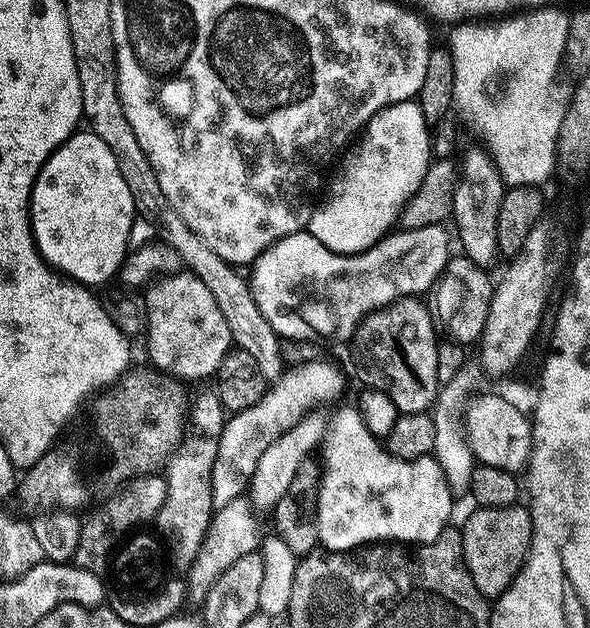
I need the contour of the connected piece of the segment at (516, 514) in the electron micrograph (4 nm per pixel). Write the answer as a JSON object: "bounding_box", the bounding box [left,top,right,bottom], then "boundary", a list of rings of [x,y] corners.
{"bounding_box":[460,503,532,602],"boundary":[[[519,503],[505,508],[477,507],[473,511],[460,528],[462,554],[474,586],[492,602],[509,588],[528,560],[532,550],[532,514]]]}

